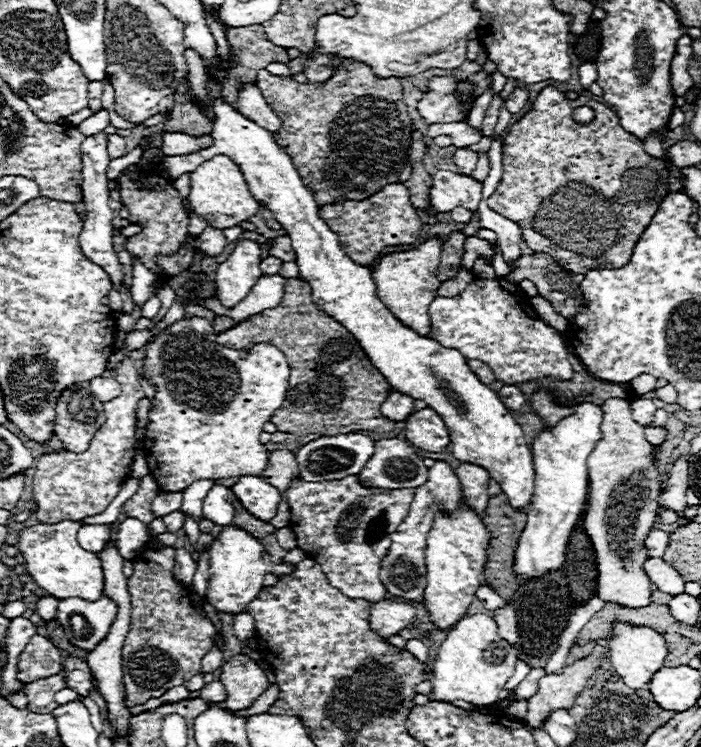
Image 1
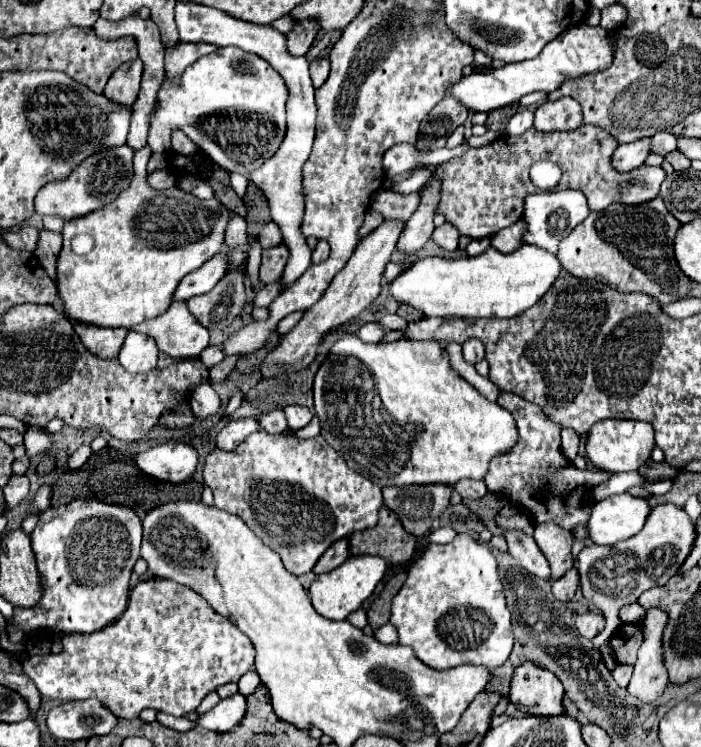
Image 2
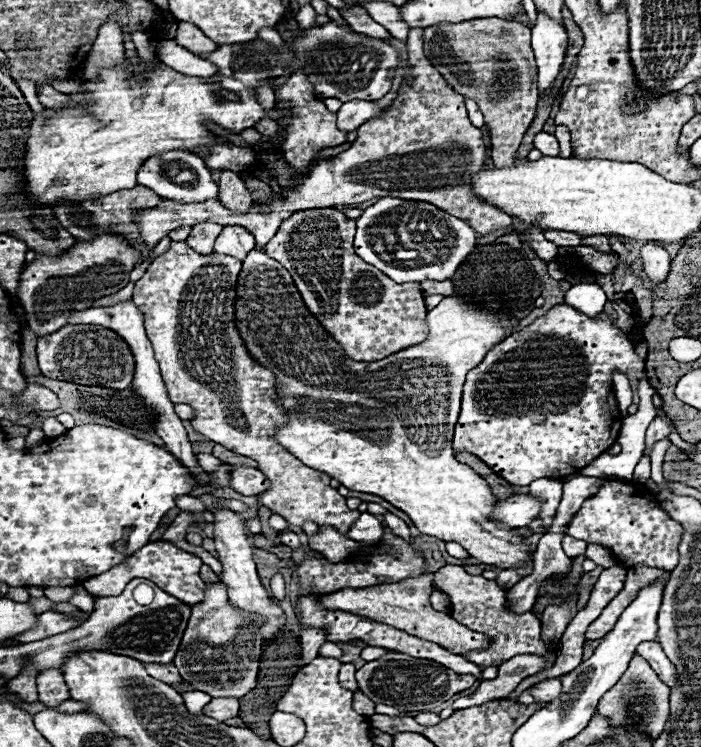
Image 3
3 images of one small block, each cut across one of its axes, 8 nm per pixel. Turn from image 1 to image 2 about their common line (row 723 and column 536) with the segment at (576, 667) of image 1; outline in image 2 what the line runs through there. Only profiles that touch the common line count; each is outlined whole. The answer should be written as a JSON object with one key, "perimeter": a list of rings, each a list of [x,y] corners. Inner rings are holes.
{"perimeter":[[[544,522],[536,524],[534,540],[550,564],[552,580],[558,580],[560,576],[564,576],[564,572],[568,572],[574,566],[572,532],[566,532],[564,528],[552,522]]]}

